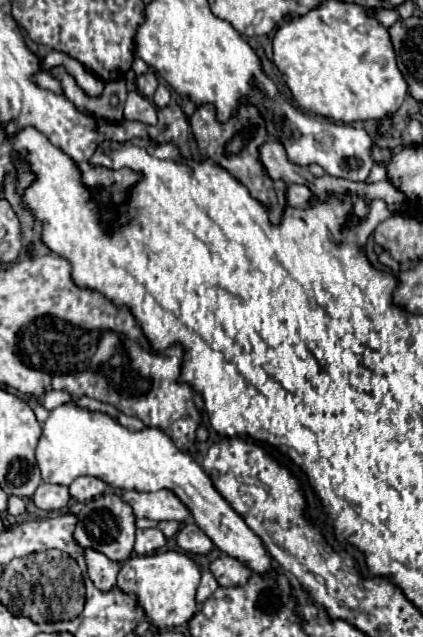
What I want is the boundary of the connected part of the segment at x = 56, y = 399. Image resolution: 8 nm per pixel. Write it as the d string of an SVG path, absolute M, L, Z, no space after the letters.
M50 389L50 391L46 391L46 393L42 395L40 403L42 403L46 409L54 409L54 407L58 407L58 405L62 405L62 403L68 403L70 399L72 399L72 397L70 397L70 393Z

